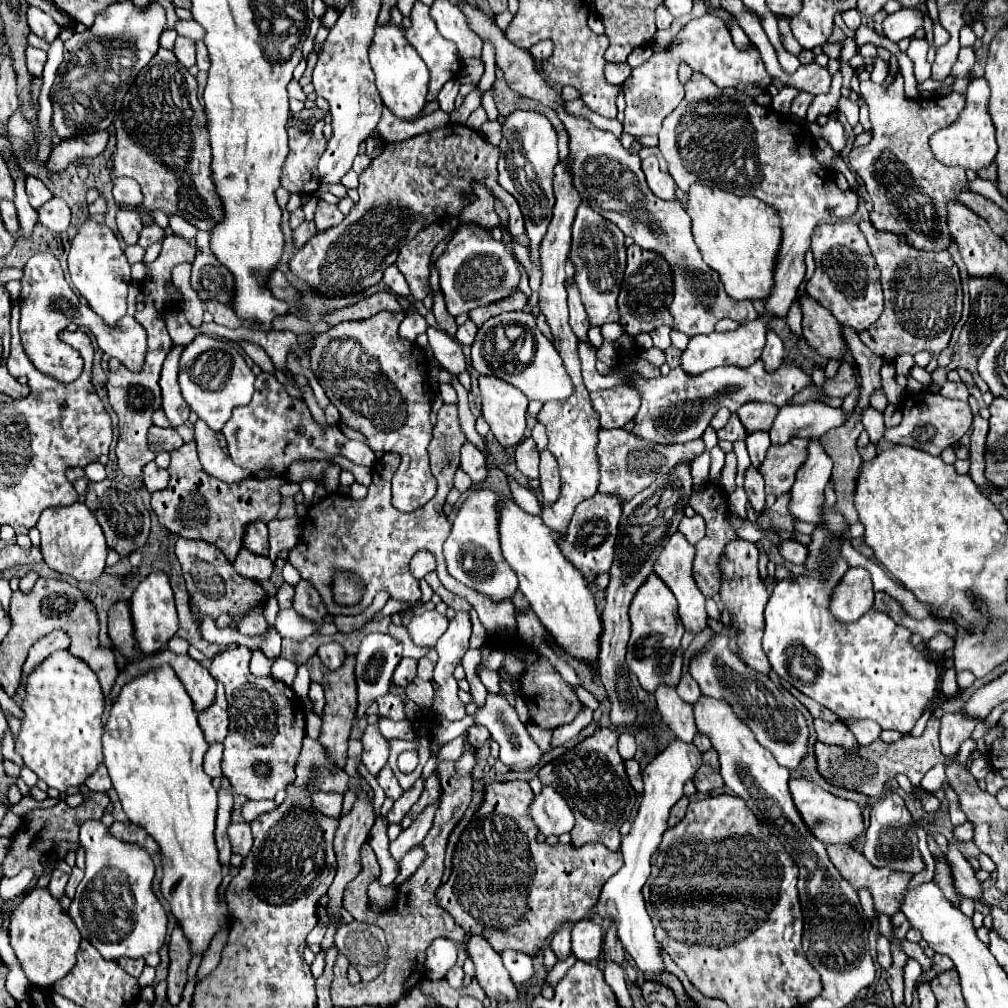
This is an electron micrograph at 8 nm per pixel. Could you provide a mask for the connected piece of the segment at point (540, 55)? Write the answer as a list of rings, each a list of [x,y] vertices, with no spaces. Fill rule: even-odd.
[[[543,40],[533,45],[529,51],[534,59],[541,62],[548,59],[548,56],[551,55],[553,51],[553,43],[550,40]]]

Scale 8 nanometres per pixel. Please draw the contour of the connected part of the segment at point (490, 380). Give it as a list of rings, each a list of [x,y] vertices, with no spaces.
[[[479,377],[481,409],[491,433],[503,447],[515,447],[525,431],[529,399],[517,387],[497,377]]]

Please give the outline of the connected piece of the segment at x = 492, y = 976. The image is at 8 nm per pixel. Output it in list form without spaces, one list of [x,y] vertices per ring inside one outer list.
[[[469,935],[467,957],[475,963],[475,977],[487,991],[487,997],[497,997],[501,1001],[513,1001],[517,997],[517,989],[501,961],[501,955],[493,951],[485,937]]]

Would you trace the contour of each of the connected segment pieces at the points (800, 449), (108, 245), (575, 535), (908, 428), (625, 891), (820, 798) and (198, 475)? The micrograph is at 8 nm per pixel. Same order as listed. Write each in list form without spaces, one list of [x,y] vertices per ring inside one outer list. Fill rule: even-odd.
[[[793,437],[785,445],[775,445],[773,451],[767,451],[767,457],[759,467],[767,493],[775,497],[789,493],[795,481],[795,473],[807,461],[807,447],[809,439]]]
[[[85,221],[75,235],[69,251],[69,275],[79,295],[87,299],[89,307],[103,319],[109,329],[117,327],[117,321],[127,313],[127,289],[131,283],[131,265],[123,255],[123,249],[115,233],[107,225]]]
[[[595,493],[587,501],[579,503],[573,519],[569,523],[567,535],[559,539],[559,547],[563,555],[583,573],[587,581],[593,581],[599,573],[605,573],[613,565],[615,557],[615,539],[617,539],[617,527],[621,519],[621,497],[615,497],[611,493]]]
[[[929,391],[907,395],[905,401],[901,403],[901,413],[903,413],[901,423],[897,427],[887,429],[885,439],[895,445],[909,445],[927,451],[931,455],[939,455],[945,447],[955,447],[973,423],[971,407],[965,401],[947,399],[943,395],[933,395]]]
[[[673,739],[667,743],[667,747],[645,767],[643,771],[643,801],[639,807],[639,813],[633,821],[631,833],[623,837],[621,851],[625,857],[625,865],[621,871],[617,871],[601,889],[601,895],[597,903],[591,907],[591,913],[599,915],[601,919],[611,919],[617,925],[617,931],[621,935],[621,943],[627,947],[629,955],[637,963],[641,971],[659,973],[665,971],[665,965],[659,957],[659,943],[653,937],[653,923],[645,911],[645,901],[641,895],[641,887],[645,885],[647,877],[651,875],[651,855],[657,851],[661,843],[661,835],[667,829],[667,817],[671,807],[683,797],[683,785],[689,781],[695,771],[701,765],[701,753],[693,743],[683,743],[679,739]]]
[[[801,777],[791,779],[789,789],[791,789],[793,801],[797,803],[797,809],[801,811],[801,817],[805,819],[809,831],[813,835],[817,835],[825,845],[829,845],[829,843],[847,843],[849,845],[857,839],[859,833],[863,833],[863,815],[861,815],[861,807],[857,803],[837,797]]]
[[[193,441],[171,451],[169,473],[169,485],[155,491],[151,497],[151,507],[157,513],[159,523],[177,537],[201,539],[217,545],[229,557],[229,561],[233,561],[243,547],[247,525],[255,521],[269,523],[277,517],[282,499],[279,487],[287,483],[283,477],[267,477],[265,481],[247,477],[237,483],[223,483],[203,471]]]

